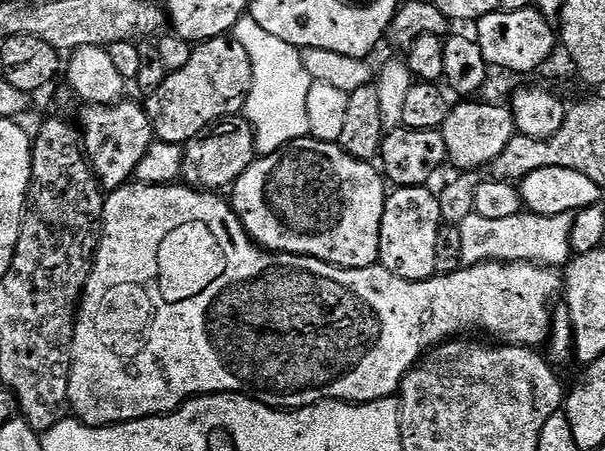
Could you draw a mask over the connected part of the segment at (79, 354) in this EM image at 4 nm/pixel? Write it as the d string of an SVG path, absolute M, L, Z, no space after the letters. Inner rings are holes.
M130 182L121 188L116 188L115 191L108 193L105 196L105 213L102 215L100 223L100 237L97 245L96 255L92 262L92 272L89 275L89 280L85 284L84 293L80 299L79 307L76 310L75 327L72 329L71 343L71 363L67 368L67 400L78 417L82 421L88 422L93 426L109 426L114 422L128 422L136 420L138 417L155 416L158 414L168 414L181 407L186 400L196 398L202 394L244 394L252 399L261 401L262 404L267 404L271 408L278 410L296 410L299 408L307 408L310 404L319 404L325 402L368 402L370 400L383 400L392 397L394 393L401 387L402 380L405 375L422 359L423 354L437 347L438 344L446 343L450 338L460 337L462 334L469 334L472 328L481 327L483 331L490 332L490 337L496 338L498 341L506 344L520 344L522 348L536 349L538 346L544 345L551 336L551 323L549 324L549 307L553 304L553 299L558 299L559 293L563 288L563 280L560 275L552 267L538 266L530 263L512 263L506 264L503 262L477 262L474 263L474 268L468 266L462 267L456 272L448 274L438 274L432 276L430 280L404 280L395 274L391 274L380 263L372 264L370 268L336 268L333 264L328 264L322 260L316 260L310 256L282 256L280 254L265 254L262 255L262 260L257 264L257 252L259 253L258 245L250 240L249 235L245 233L245 227L241 225L241 220L238 219L233 212L233 205L228 199L220 200L220 195L214 194L209 190L198 190L188 186L150 186L140 182Z

